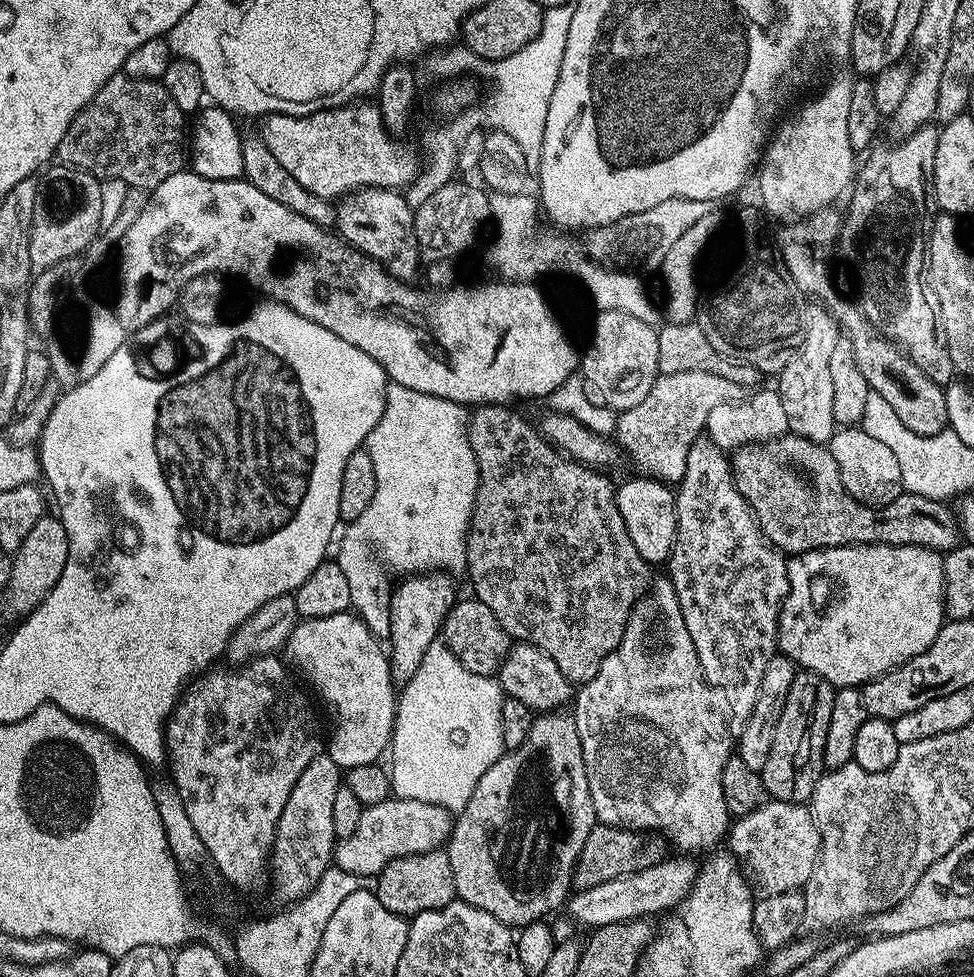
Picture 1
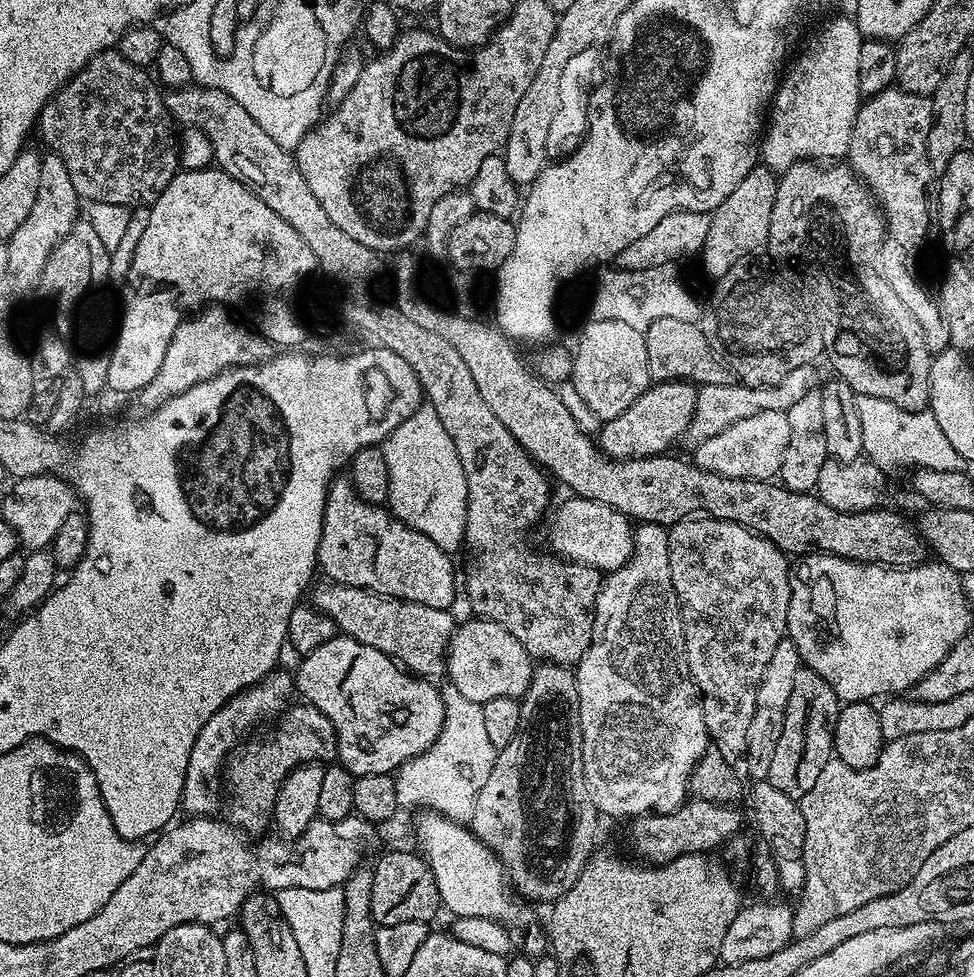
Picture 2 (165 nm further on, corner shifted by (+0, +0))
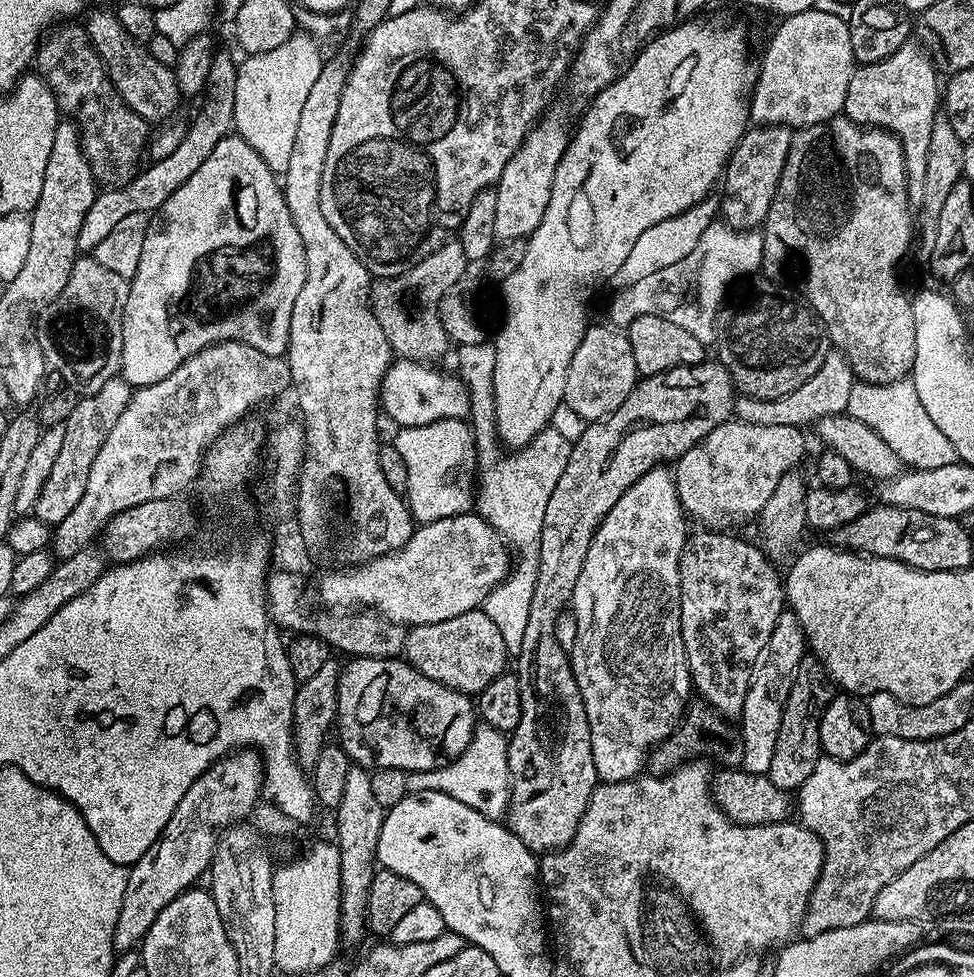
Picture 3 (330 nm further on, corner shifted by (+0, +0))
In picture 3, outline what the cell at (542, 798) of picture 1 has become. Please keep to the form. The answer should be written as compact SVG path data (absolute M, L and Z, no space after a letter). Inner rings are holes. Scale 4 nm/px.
M705 362L695 368L671 368L637 379L626 402L622 402L622 406L618 406L618 410L611 412L605 420L589 423L585 433L573 443L566 470L554 488L542 523L537 586L534 587L529 621L518 655L522 718L510 733L508 742L508 773L512 775L512 793L508 799L506 823L512 833L522 838L525 846L534 853L556 852L572 841L598 783L582 694L574 678L569 653L555 636L556 619L560 611L563 608L565 611L566 606L572 603L572 591L574 586L578 586L578 574L582 574L582 562L586 562L586 550L590 550L596 527L606 518L614 502L618 502L618 498L622 498L622 494L626 494L626 490L630 490L630 486L634 486L642 474L679 460L686 450L702 442L710 430L733 419L737 399L738 389L732 375L719 362Z

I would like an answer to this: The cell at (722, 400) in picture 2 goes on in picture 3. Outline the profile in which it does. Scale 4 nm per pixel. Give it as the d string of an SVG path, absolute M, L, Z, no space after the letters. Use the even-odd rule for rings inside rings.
M829 351L828 357L822 362L818 374L814 374L798 390L790 390L782 398L759 400L753 396L741 395L736 401L734 416L737 420L745 420L754 426L794 426L800 428L804 424L815 425L817 421L828 415L847 413L850 402L850 390L854 383L852 367L841 352Z

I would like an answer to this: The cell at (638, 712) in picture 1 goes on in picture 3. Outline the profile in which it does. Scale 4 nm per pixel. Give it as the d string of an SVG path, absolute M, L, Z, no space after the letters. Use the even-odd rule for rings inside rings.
M668 466L650 469L646 474L642 474L642 478L638 478L638 482L634 482L634 486L630 486L630 490L626 490L626 494L622 494L622 498L618 498L618 502L614 502L606 518L596 527L596 533L590 542L590 550L586 550L586 562L582 562L582 574L578 574L578 586L574 586L572 591L570 612L572 611L572 616L576 619L576 641L573 642L572 648L570 644L570 659L590 726L590 746L594 754L596 774L604 782L622 782L641 775L646 768L648 753L671 734L686 711L690 677L686 650L682 642L680 556L684 553L684 545L687 544L690 535L690 527L688 528L687 523L689 524L689 521L686 519L684 507L680 505L673 469Z

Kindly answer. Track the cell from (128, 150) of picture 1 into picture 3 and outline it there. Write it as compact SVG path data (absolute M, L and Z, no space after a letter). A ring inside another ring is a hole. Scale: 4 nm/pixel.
M64 22L53 27L45 35L37 51L35 63L40 64L39 75L43 76L50 86L61 113L71 118L76 127L80 129L80 139L84 145L86 158L92 167L93 178L104 186L128 184L141 167L140 159L143 158L144 152L146 156L146 149L150 144L150 135L148 136L150 124L149 121L143 120L137 112L130 110L130 106L126 106L126 102L120 97L116 87L112 85L112 79L109 78L104 68L102 58L94 50L87 31L81 25L79 28L76 22Z

